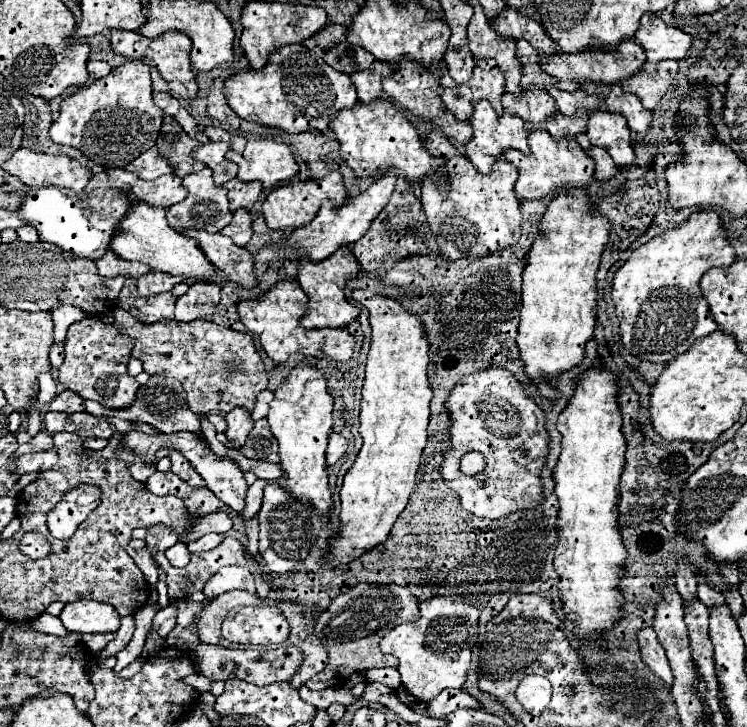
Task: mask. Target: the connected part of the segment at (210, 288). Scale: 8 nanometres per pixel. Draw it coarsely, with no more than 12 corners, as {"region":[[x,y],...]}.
{"region":[[193,283],[177,299],[177,321],[209,319],[219,299],[215,283]]}

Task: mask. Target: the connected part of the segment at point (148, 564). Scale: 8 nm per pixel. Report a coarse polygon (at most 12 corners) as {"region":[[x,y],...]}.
{"region":[[131,541],[127,553],[139,565],[151,589],[159,573],[145,541]]}

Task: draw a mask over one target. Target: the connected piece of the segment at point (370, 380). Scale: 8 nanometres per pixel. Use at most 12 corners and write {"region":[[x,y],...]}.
{"region":[[353,291],[373,327],[363,447],[329,557],[387,539],[427,441],[429,345],[397,301]]}

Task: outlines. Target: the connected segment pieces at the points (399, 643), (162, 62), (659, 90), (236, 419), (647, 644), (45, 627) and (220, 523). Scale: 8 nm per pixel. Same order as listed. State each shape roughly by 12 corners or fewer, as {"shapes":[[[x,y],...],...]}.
{"shapes":[[[435,597],[383,653],[419,699],[463,687],[479,609]],[[111,31],[111,47],[145,59],[165,81],[197,97],[191,39],[179,31],[147,39],[135,31]],[[677,61],[659,63],[657,75],[643,71],[621,83],[653,111],[669,93]],[[237,407],[225,415],[225,437],[241,449],[253,427],[251,413]],[[651,627],[637,633],[641,659],[673,687],[673,671],[665,649]],[[43,613],[31,625],[53,635],[65,635],[59,617]],[[225,511],[199,517],[185,543],[233,527]]]}

